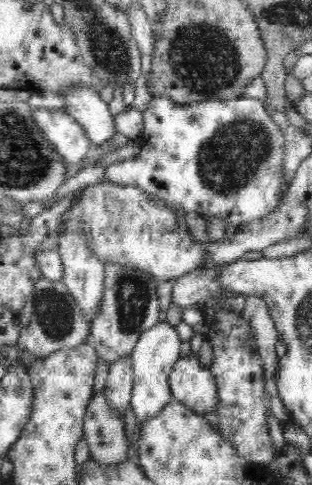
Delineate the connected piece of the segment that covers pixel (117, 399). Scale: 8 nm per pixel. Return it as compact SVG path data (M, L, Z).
M123 357L110 365L105 392L111 407L118 407L122 413L130 407L134 376L132 357Z

